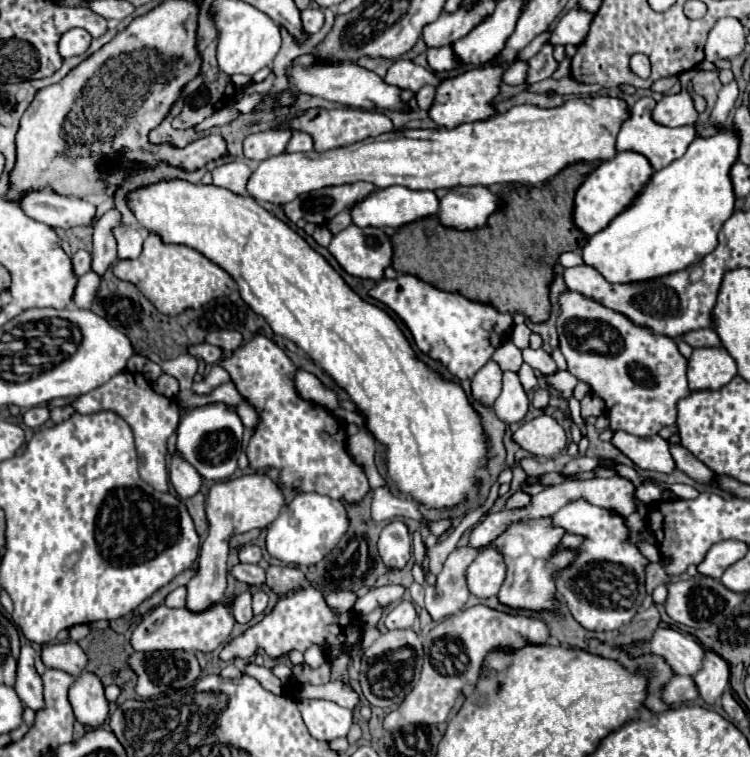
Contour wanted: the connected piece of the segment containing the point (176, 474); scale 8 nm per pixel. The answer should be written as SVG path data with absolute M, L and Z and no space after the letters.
M173 452L171 466L169 466L169 480L175 492L181 496L181 500L187 500L189 496L199 492L203 478L189 462L185 462L185 458L181 458L179 452Z

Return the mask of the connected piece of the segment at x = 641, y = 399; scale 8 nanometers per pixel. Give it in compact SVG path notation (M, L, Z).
M565 292L559 298L561 316L557 320L559 346L567 360L569 372L591 386L591 390L605 402L611 430L623 430L635 436L655 436L661 428L677 422L677 402L691 394L687 386L687 360L677 350L677 344L667 336L651 334L643 326L635 326L625 316L601 306L595 300L583 298L577 292Z

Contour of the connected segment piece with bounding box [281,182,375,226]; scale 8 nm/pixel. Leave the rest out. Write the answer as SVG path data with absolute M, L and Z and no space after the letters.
M359 182L359 186L335 186L335 188L323 188L319 192L301 194L289 204L283 204L283 212L291 222L297 222L299 218L313 222L317 226L327 224L333 216L337 216L343 208L349 204L355 204L359 198L365 198L373 192L373 184Z

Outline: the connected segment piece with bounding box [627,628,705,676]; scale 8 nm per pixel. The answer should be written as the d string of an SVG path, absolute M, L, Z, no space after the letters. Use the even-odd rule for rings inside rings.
M659 628L649 642L637 642L633 646L627 646L627 652L631 656L653 652L657 656L663 656L675 674L693 676L703 666L705 648L695 640L691 634L683 634L673 628Z

